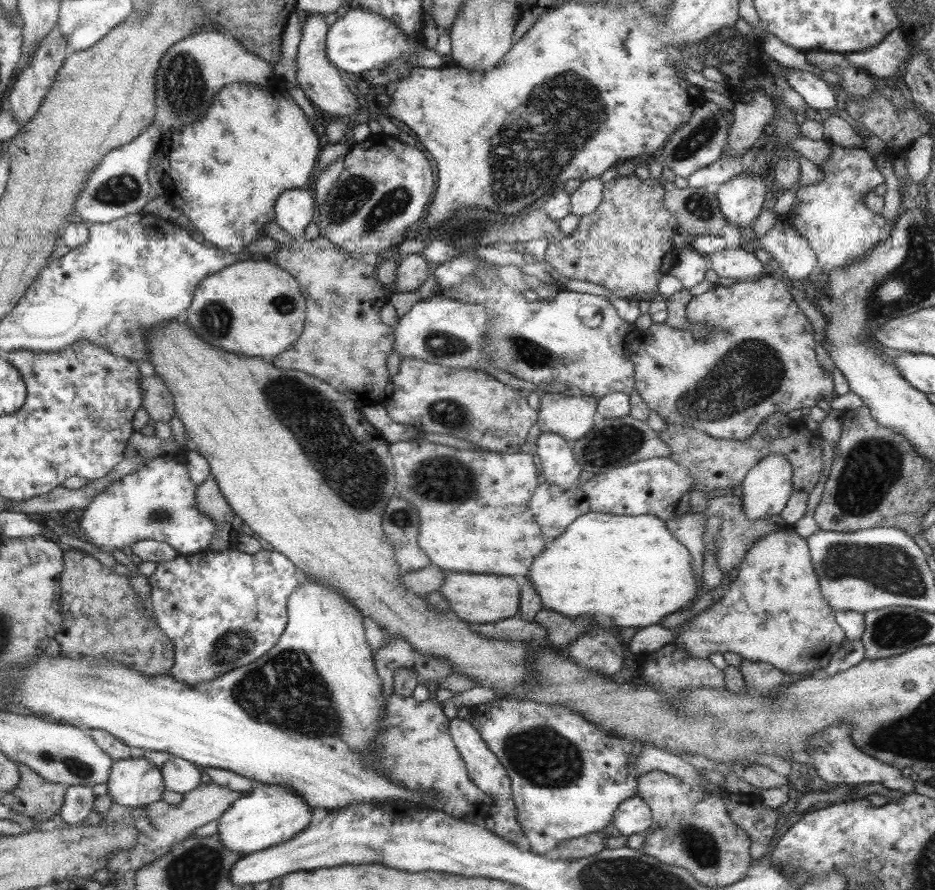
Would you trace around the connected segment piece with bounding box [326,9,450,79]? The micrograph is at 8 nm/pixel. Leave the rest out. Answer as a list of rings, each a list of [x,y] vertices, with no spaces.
[[[361,9],[349,10],[343,17],[340,17],[334,24],[329,25],[326,38],[326,56],[334,67],[340,70],[344,76],[350,79],[350,76],[360,76],[362,73],[370,70],[380,70],[386,68],[394,60],[406,60],[416,67],[424,68],[442,68],[447,66],[450,58],[442,56],[435,49],[428,49],[418,41],[410,41],[410,37],[396,23],[386,19],[385,16]]]

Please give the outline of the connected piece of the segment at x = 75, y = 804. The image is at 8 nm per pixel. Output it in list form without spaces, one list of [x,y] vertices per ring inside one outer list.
[[[69,786],[67,800],[63,808],[62,818],[70,826],[81,826],[88,815],[94,812],[96,806],[96,792],[90,786]]]

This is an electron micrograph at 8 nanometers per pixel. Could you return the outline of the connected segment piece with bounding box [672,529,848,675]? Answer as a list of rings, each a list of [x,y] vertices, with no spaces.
[[[793,529],[768,533],[742,560],[738,572],[733,575],[725,596],[717,603],[696,615],[676,633],[674,644],[686,648],[690,656],[706,658],[718,652],[734,652],[752,662],[764,662],[787,675],[822,673],[831,660],[832,653],[842,649],[847,640],[845,630],[838,625],[836,612],[822,593],[821,578],[813,566],[813,556],[808,540]]]

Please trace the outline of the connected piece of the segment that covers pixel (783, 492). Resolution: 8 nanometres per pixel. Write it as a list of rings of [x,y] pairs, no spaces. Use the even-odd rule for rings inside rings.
[[[770,453],[762,462],[749,472],[744,483],[739,487],[740,499],[744,501],[745,513],[750,521],[766,518],[768,515],[779,515],[785,508],[792,493],[793,487],[793,465],[782,453]]]

